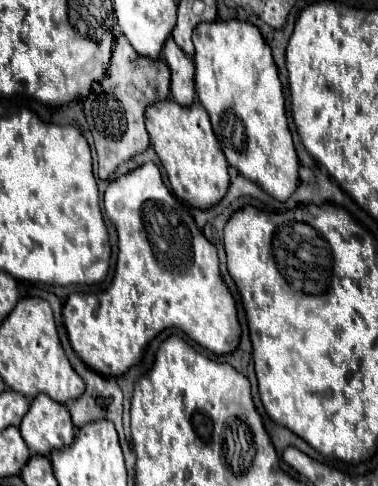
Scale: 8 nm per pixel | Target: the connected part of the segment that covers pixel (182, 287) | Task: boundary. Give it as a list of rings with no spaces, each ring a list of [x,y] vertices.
[[[151,162],[113,180],[105,190],[105,212],[117,226],[119,258],[115,278],[103,294],[71,294],[63,308],[69,342],[77,356],[101,376],[121,376],[143,360],[149,342],[165,328],[181,328],[193,342],[221,356],[231,354],[241,342],[235,298],[219,274],[215,246],[197,228],[189,210],[163,184],[159,168]]]

